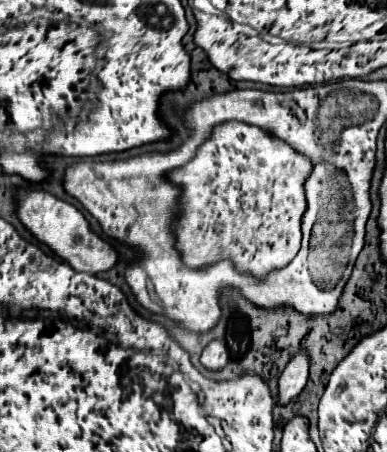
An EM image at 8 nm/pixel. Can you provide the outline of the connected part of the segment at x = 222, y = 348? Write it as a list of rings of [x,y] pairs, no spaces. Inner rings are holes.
[[[220,339],[210,341],[210,343],[204,347],[204,353],[202,353],[200,361],[202,361],[202,365],[208,367],[208,369],[220,369],[220,367],[224,367],[226,361],[228,361],[226,343],[220,341]]]

